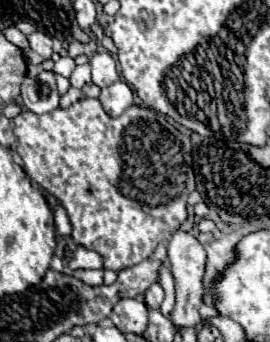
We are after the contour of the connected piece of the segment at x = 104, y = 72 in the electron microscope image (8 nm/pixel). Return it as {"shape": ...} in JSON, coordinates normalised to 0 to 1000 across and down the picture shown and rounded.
{"shape":[[[356,155],[333,173],[333,190],[341,190],[341,243],[363,254],[415,249],[422,237],[444,231],[437,202],[430,202],[430,178],[407,155]]]}

